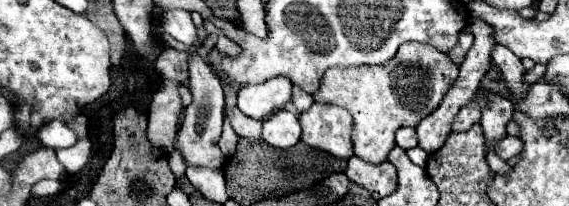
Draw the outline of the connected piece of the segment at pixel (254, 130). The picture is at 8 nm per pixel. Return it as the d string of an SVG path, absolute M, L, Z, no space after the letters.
M231 107L227 111L227 117L231 121L231 127L233 131L239 135L239 137L245 137L249 141L261 141L261 121L255 121L247 115L243 115L237 107Z

